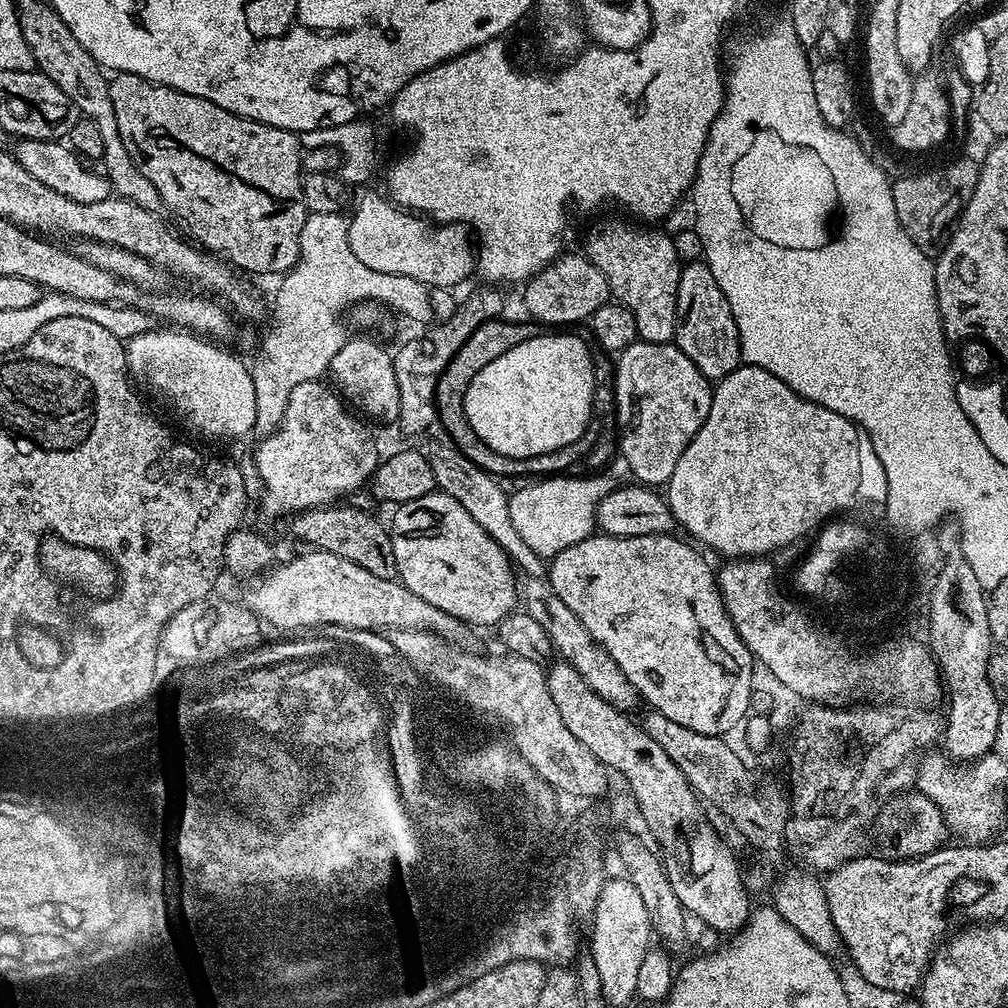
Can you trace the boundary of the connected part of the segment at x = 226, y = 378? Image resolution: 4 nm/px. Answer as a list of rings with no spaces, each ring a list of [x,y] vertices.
[[[160,326],[155,331],[138,334],[127,341],[126,351],[131,379],[136,382],[141,380],[146,387],[153,388],[160,396],[165,396],[172,403],[173,410],[184,419],[186,427],[193,428],[204,436],[213,436],[216,440],[232,440],[235,436],[244,436],[253,431],[255,396],[249,365],[243,364],[238,357],[231,356],[224,346],[188,330]]]

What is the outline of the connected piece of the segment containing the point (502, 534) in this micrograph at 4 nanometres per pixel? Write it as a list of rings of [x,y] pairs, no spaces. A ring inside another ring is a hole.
[[[434,442],[424,448],[425,456],[434,472],[437,489],[465,506],[467,513],[502,546],[509,560],[526,578],[545,581],[547,563],[543,557],[530,549],[530,546],[519,537],[518,530],[514,529],[510,520],[507,491],[504,492],[498,486],[499,481],[495,477],[475,466],[449,443],[443,443]]]

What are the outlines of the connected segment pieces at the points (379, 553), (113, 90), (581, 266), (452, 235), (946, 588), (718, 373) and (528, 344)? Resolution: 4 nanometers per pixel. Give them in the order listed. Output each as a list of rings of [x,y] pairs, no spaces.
[[[337,502],[297,515],[293,519],[296,520],[292,524],[293,534],[309,549],[338,554],[338,558],[346,558],[346,562],[354,562],[354,566],[362,566],[362,570],[370,570],[370,574],[378,578],[397,579],[392,534],[385,521],[383,524],[378,517],[360,508],[347,508],[346,505]]]
[[[129,72],[115,73],[109,79],[110,102],[114,102],[114,118],[118,120],[118,131],[129,151],[130,158],[137,164],[142,172],[154,184],[158,194],[164,201],[168,212],[172,211],[178,219],[193,232],[195,243],[203,246],[209,253],[215,254],[220,260],[227,262],[233,269],[244,272],[278,272],[284,274],[293,268],[300,256],[299,238],[303,223],[306,222],[309,210],[304,205],[302,194],[302,145],[297,133],[287,132],[278,126],[263,124],[250,118],[242,118],[230,110],[222,110],[222,106],[214,106],[214,102],[206,102],[206,98],[198,98],[194,94],[186,94],[174,90],[170,86],[162,86],[158,82],[150,82],[138,74]]]
[[[561,254],[552,263],[523,285],[524,306],[531,313],[531,319],[543,325],[554,324],[579,325],[587,321],[598,310],[598,306],[609,303],[610,293],[602,270],[588,261],[587,256],[567,256]]]
[[[368,192],[359,200],[348,224],[354,255],[378,272],[411,276],[430,288],[456,286],[475,273],[478,258],[469,224],[437,224],[398,208],[376,192]]]
[[[955,554],[943,567],[942,574],[938,574],[937,584],[931,588],[931,604],[926,613],[929,640],[927,643],[930,645],[933,657],[938,661],[938,672],[946,685],[947,700],[949,698],[942,746],[949,757],[962,762],[973,762],[991,753],[1000,726],[1000,704],[996,701],[998,692],[989,679],[986,655],[984,656],[984,652],[991,653],[994,648],[987,620],[988,602],[986,589],[978,582],[978,578],[974,578],[974,570],[970,570],[970,562],[966,562],[964,556]]]
[[[703,262],[685,263],[678,278],[678,306],[676,307],[675,345],[698,366],[704,377],[715,382],[726,374],[741,367],[740,335],[734,322],[734,314],[730,314],[730,302],[726,302],[726,294],[722,294],[722,286],[714,282],[714,274],[710,274],[710,266]]]
[[[549,334],[530,338],[517,344],[506,354],[499,355],[474,377],[474,382],[470,382],[466,390],[466,418],[470,426],[474,426],[474,434],[478,434],[478,438],[482,438],[482,442],[486,442],[490,450],[498,450],[498,454],[506,454],[519,460],[531,456],[545,456],[581,439],[587,433],[584,431],[588,428],[588,419],[591,421],[594,416],[593,355],[593,349],[576,334],[570,336]]]

